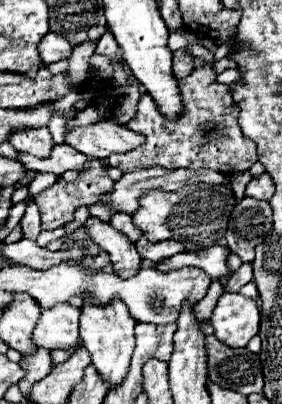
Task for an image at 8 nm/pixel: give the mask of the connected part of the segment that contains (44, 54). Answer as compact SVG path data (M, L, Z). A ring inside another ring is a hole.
M48 32L40 44L38 44L38 54L40 54L40 60L44 64L52 64L52 62L58 62L58 60L64 60L68 58L72 52L72 46L68 40L64 40L62 36L54 34L54 32Z

